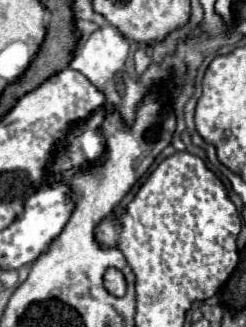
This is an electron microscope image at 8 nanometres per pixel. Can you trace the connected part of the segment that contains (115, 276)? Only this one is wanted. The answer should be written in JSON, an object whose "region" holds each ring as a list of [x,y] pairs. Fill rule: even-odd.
{"region":[[[113,267],[107,269],[105,275],[103,275],[103,285],[115,297],[123,297],[125,295],[125,287],[127,285],[125,285],[125,277],[123,277],[123,273],[119,269],[113,269]]]}

